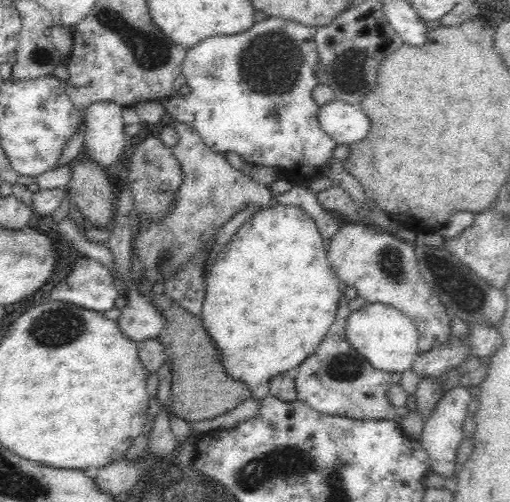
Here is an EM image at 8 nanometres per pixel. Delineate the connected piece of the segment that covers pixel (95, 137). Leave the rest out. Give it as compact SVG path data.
M110 101L93 103L83 114L81 132L83 134L83 145L86 147L86 153L100 167L112 167L120 159L124 159L122 155L124 155L124 150L129 144L130 138L125 133L123 106Z

